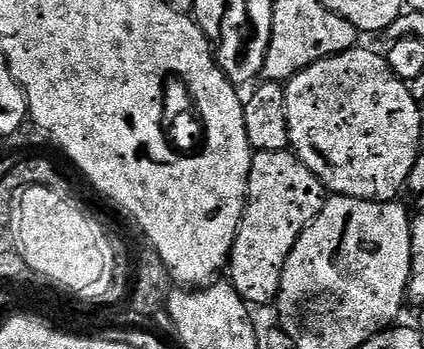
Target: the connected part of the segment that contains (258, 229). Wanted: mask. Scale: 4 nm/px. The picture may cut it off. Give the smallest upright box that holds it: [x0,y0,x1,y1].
[227,150,326,307]

